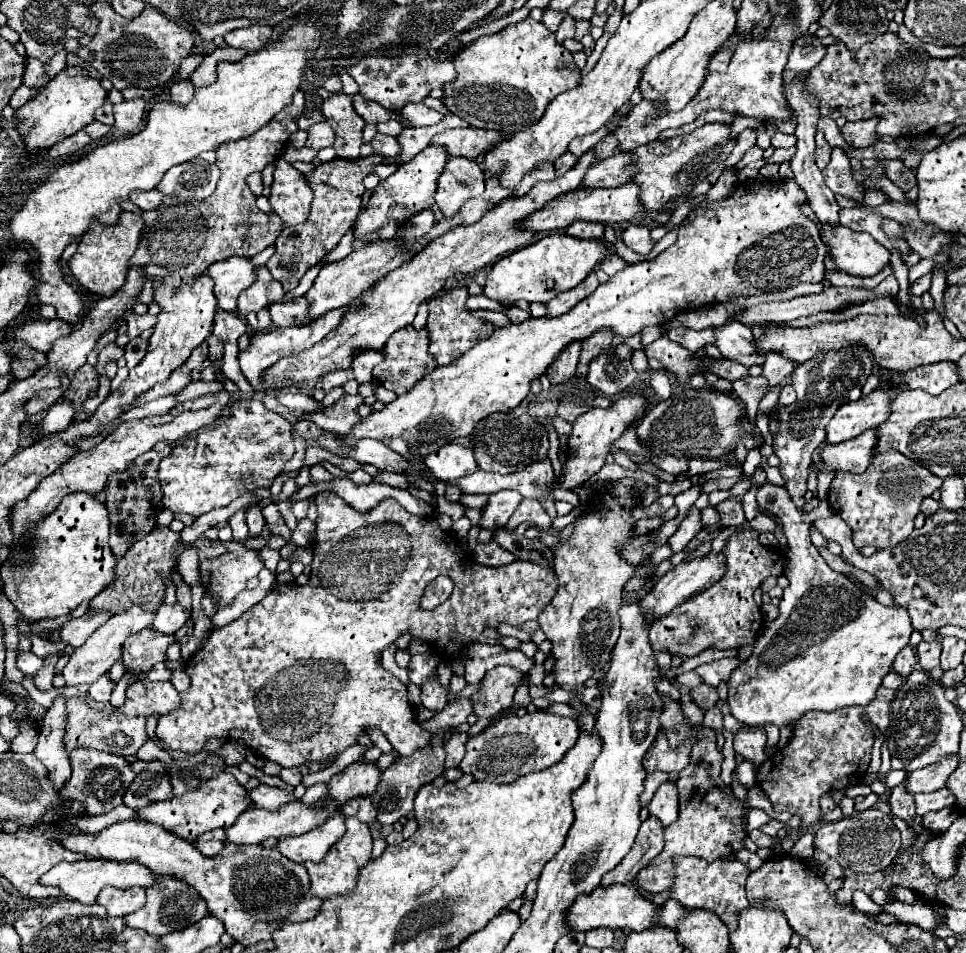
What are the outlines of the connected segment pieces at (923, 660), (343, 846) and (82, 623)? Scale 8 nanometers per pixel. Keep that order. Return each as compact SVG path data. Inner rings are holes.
M921 641L917 645L917 657L919 657L919 665L923 667L923 671L931 671L933 667L939 665L939 657L941 657L941 645L939 641Z
M347 819L345 823L347 823L347 833L341 837L341 841L337 841L337 845L333 845L333 849L329 849L325 859L319 863L309 861L305 865L305 869L311 877L313 895L317 895L323 901L327 901L335 895L341 895L341 897L351 895L355 891L359 871L371 861L371 831L369 831L369 827L357 819Z
M87 613L81 619L69 619L61 629L59 629L59 641L77 649L85 643L85 639L99 629L111 615L109 613Z

